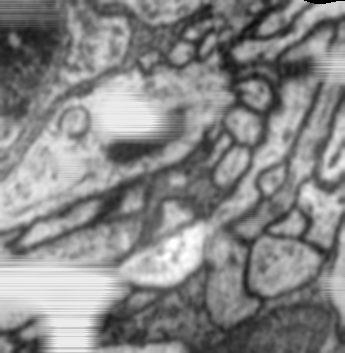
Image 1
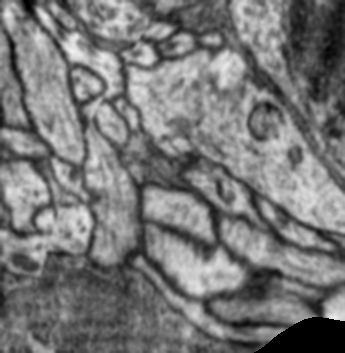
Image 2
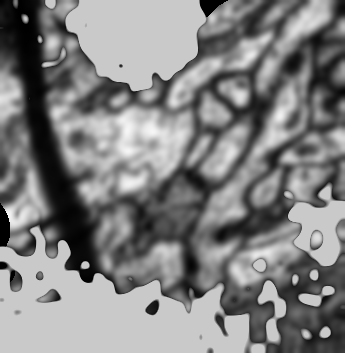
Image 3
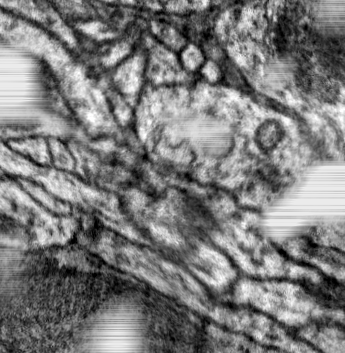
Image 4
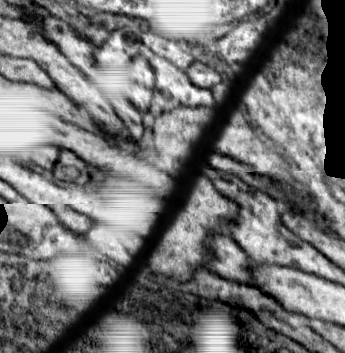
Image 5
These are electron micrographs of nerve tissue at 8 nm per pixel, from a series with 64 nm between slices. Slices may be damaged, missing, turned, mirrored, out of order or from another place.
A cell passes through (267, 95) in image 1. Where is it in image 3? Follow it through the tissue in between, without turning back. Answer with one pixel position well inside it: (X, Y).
(236, 90)

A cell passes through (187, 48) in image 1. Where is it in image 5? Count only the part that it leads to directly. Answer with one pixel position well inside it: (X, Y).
(202, 76)

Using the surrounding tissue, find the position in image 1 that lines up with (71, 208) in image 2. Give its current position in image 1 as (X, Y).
(277, 239)

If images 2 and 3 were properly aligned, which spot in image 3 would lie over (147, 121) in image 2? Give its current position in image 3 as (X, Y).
(168, 170)

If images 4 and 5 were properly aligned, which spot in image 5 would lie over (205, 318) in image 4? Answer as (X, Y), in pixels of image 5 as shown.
(195, 300)

